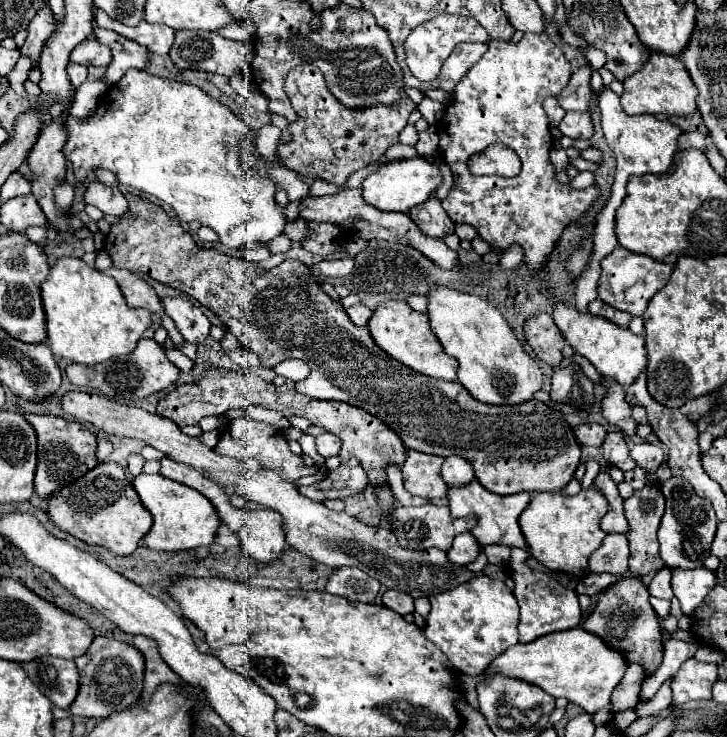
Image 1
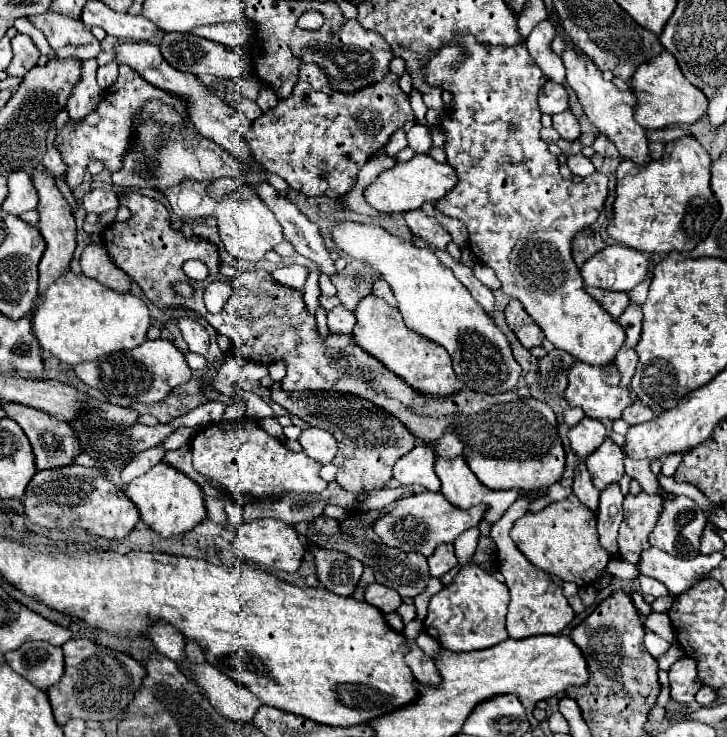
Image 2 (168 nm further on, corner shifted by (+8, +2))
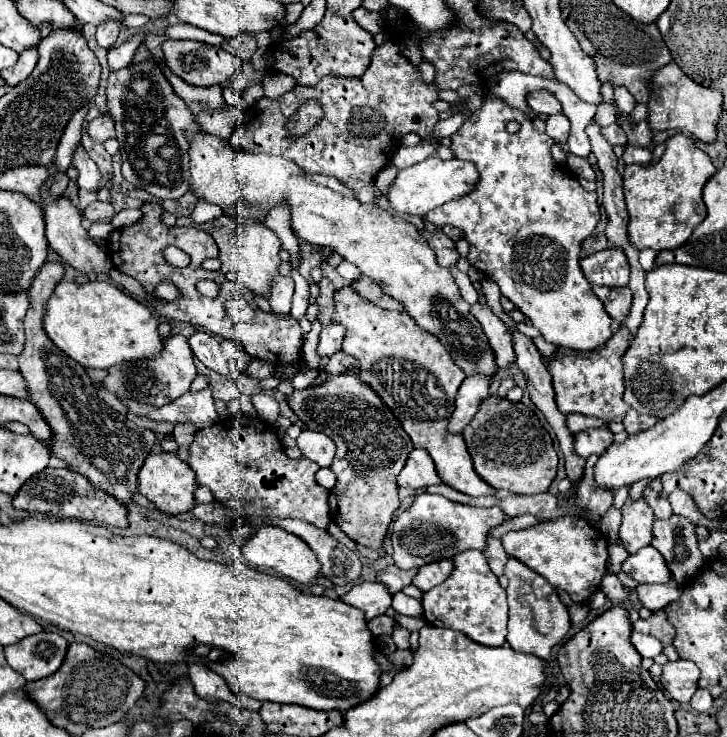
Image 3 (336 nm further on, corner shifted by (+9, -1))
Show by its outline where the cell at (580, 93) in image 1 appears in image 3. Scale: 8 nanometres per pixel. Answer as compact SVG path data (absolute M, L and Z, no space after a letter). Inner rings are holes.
M537 90L537 92L531 92L527 94L527 104L529 108L535 112L535 114L559 114L561 112L561 104L559 100L547 92L547 90Z

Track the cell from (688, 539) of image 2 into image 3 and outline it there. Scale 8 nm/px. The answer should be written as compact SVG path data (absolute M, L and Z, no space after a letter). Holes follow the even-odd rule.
M673 514L667 520L655 520L653 546L663 554L677 584L693 578L705 564L697 548L695 524L685 516Z

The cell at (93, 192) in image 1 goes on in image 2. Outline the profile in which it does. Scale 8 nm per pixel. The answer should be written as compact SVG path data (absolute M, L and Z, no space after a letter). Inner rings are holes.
M92 189L84 195L82 199L84 209L88 213L104 213L112 207L118 207L118 195L114 191L104 191L104 189Z

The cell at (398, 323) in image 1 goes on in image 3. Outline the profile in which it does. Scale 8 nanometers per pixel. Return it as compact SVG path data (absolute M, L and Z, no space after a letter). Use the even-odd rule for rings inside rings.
M349 286L337 290L333 322L347 328L343 352L357 360L361 370L359 378L369 382L369 386L401 420L413 446L429 452L443 484L473 498L489 494L495 496L495 488L483 482L473 470L463 436L453 436L447 432L457 388L465 380L465 374L453 364L449 350L435 336L429 336L429 332L417 328L405 312L373 306Z

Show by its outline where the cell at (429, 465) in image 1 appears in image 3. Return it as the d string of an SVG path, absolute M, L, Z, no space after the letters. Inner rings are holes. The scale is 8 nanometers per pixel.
M413 450L403 466L403 470L397 476L397 484L403 488L425 488L439 484L439 476L435 472L435 464L431 456L425 450Z

